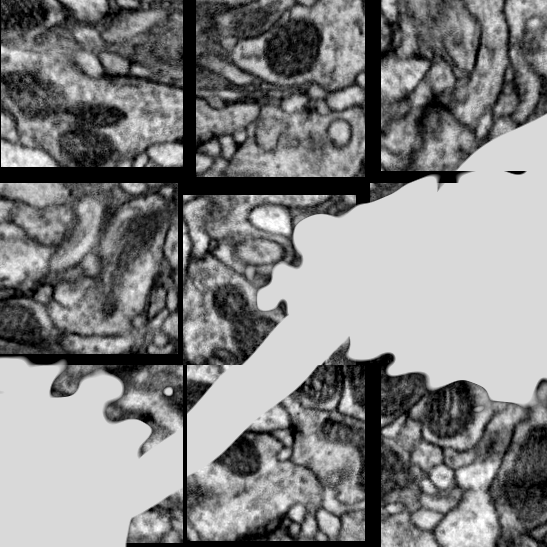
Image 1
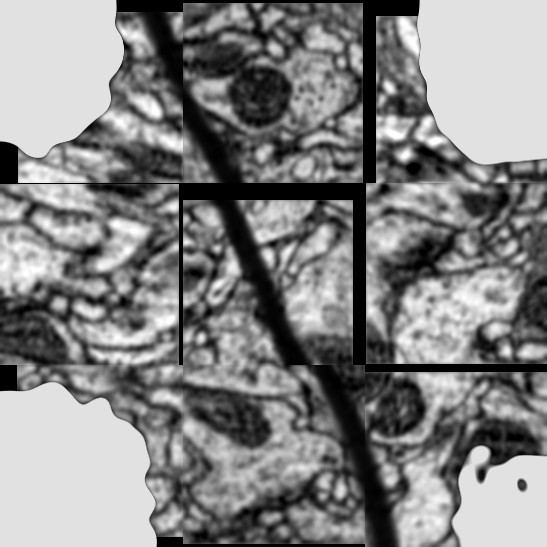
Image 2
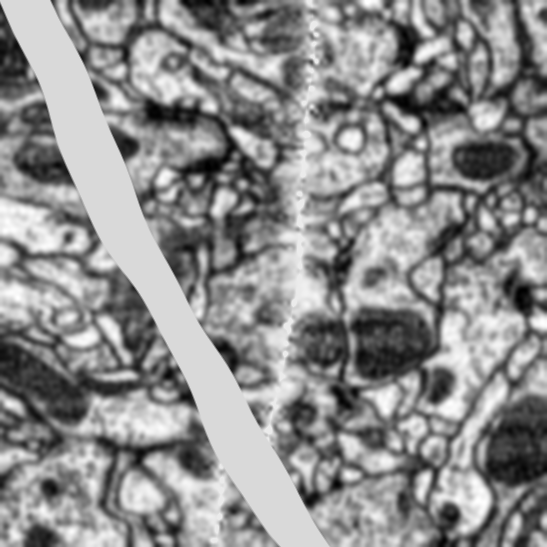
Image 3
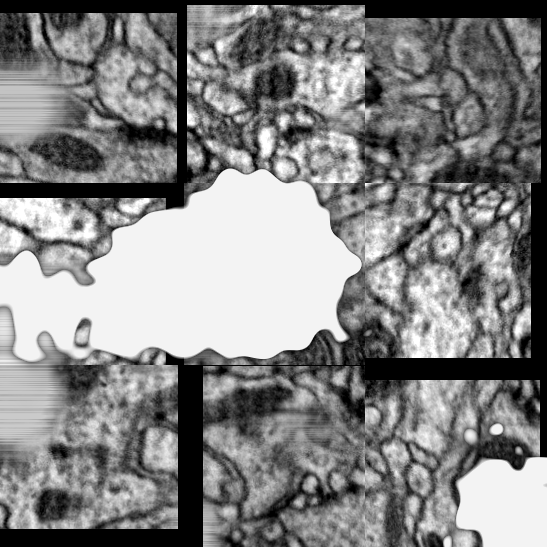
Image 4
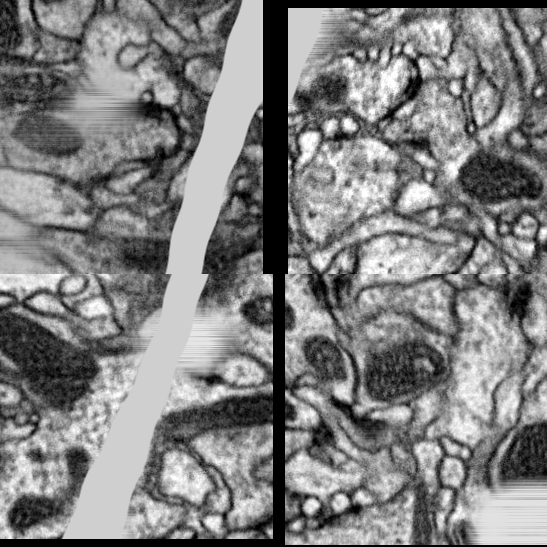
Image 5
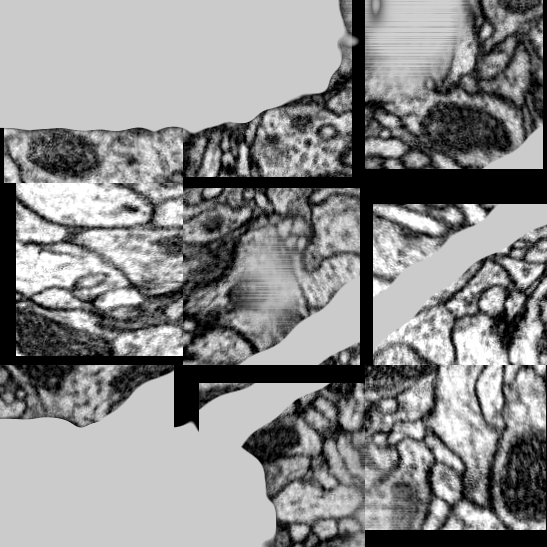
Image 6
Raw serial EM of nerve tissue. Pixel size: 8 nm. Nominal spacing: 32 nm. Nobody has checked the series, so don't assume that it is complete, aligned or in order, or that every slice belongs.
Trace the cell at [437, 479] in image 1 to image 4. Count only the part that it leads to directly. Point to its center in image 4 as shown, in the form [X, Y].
[420, 479]

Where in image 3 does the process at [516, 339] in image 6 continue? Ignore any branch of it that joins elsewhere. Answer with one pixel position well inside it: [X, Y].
[539, 320]

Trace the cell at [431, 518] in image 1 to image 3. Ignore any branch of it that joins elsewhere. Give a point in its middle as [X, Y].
[423, 482]

